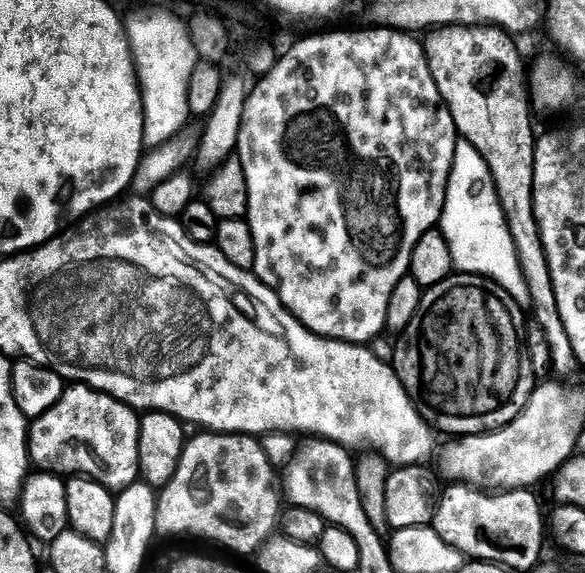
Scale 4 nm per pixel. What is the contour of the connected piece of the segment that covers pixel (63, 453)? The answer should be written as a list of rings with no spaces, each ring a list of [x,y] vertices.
[[[74,384],[62,393],[60,402],[52,406],[42,416],[29,425],[28,443],[30,462],[35,469],[63,478],[85,478],[100,482],[108,489],[123,490],[139,479],[140,462],[140,416],[129,404],[110,396],[107,392],[97,392],[86,384]]]

